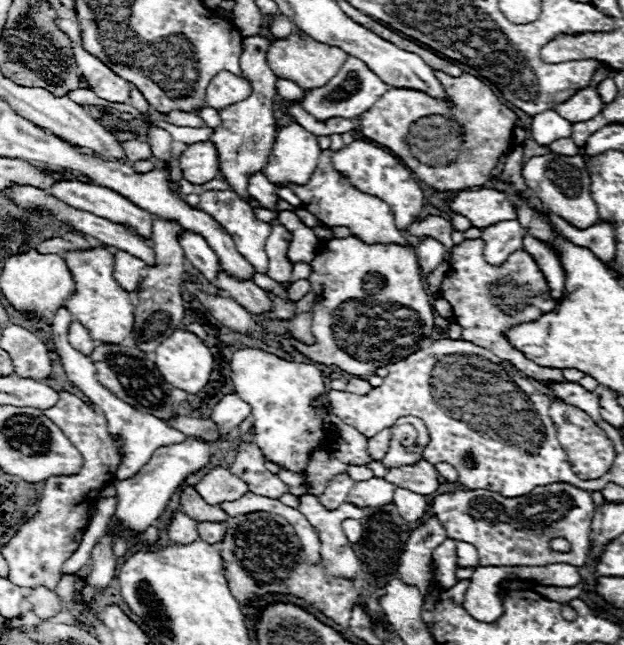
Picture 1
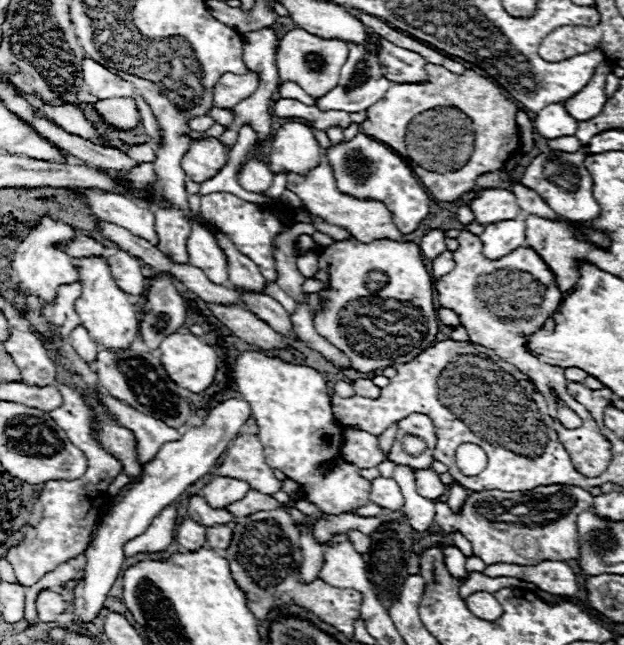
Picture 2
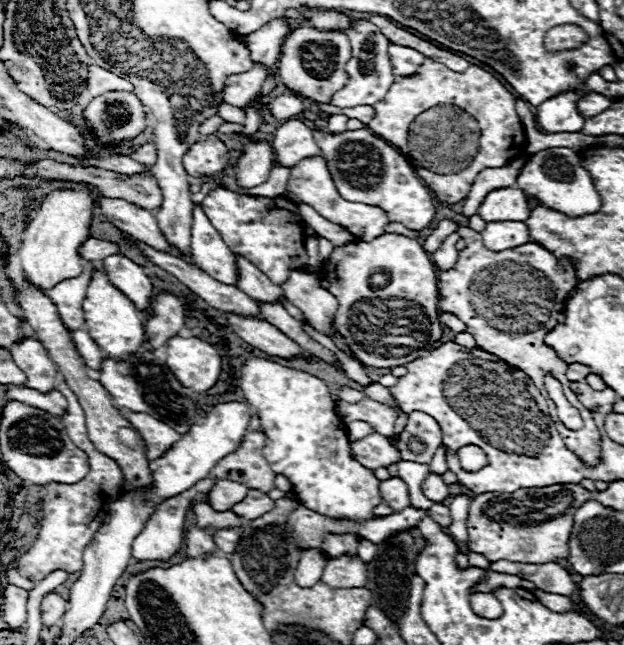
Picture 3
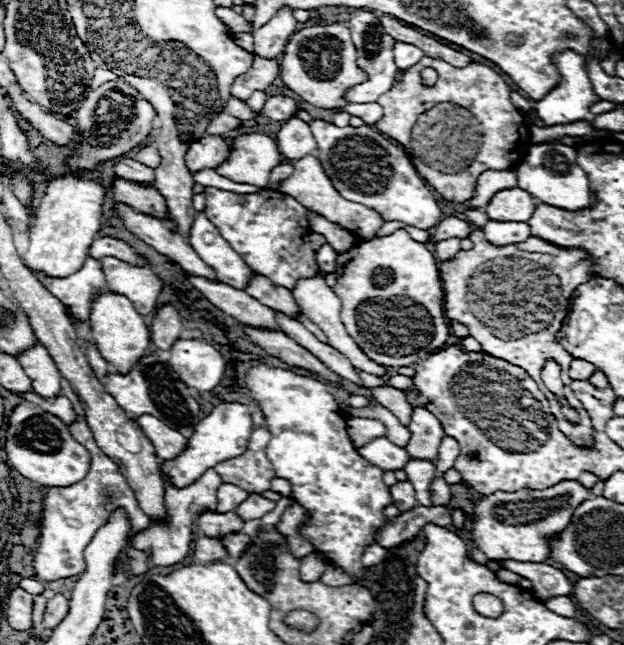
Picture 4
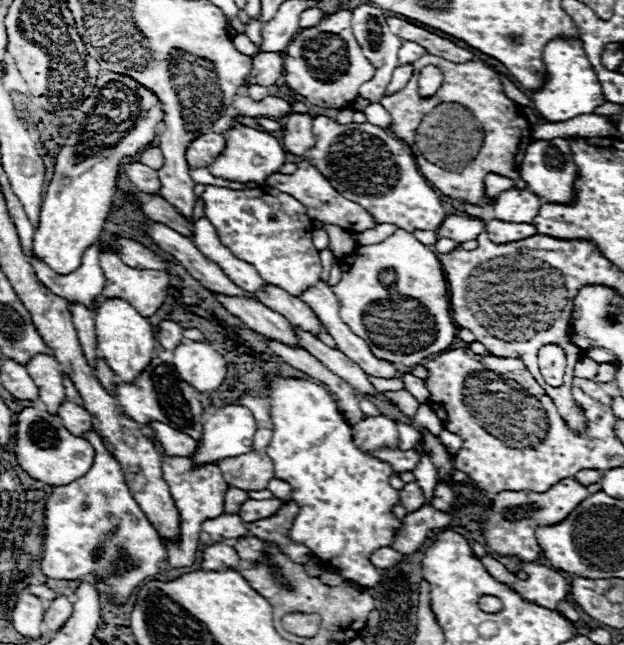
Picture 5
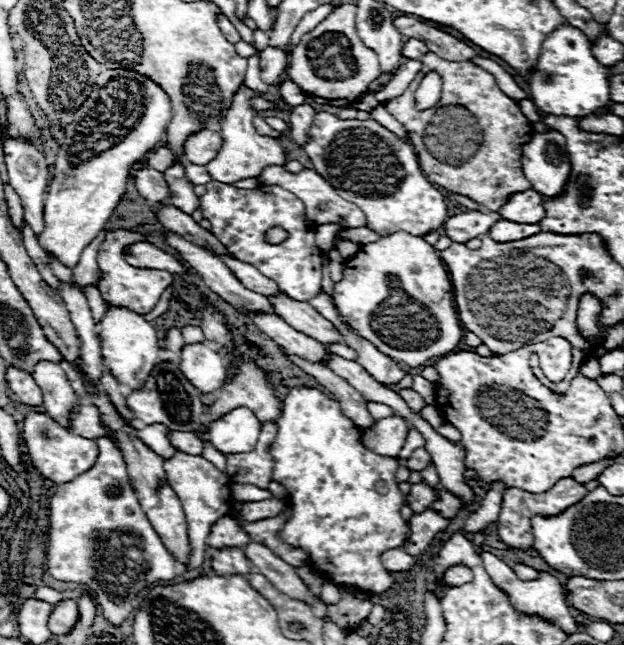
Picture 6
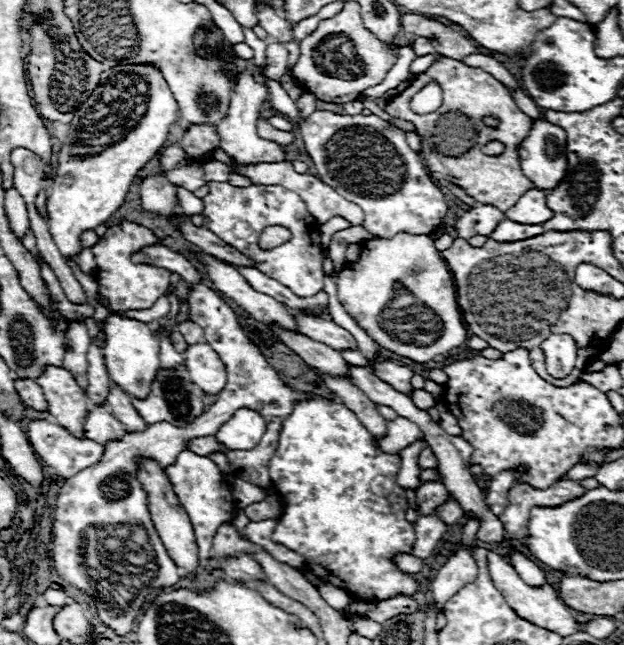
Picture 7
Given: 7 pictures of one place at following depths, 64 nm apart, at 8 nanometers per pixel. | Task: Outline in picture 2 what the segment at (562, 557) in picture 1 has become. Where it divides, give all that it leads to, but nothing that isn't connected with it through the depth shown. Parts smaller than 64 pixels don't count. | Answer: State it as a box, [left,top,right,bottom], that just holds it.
[434,484,594,565]

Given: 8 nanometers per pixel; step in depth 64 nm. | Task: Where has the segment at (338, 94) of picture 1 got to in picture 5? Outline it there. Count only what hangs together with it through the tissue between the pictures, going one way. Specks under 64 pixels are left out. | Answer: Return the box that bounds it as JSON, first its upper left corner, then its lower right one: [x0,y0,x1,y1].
[352,2,402,102]

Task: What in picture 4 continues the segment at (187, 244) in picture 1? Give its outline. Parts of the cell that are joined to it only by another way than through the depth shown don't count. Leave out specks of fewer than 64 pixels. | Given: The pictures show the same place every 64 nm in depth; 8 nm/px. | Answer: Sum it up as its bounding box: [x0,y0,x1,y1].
[190,212,254,288]

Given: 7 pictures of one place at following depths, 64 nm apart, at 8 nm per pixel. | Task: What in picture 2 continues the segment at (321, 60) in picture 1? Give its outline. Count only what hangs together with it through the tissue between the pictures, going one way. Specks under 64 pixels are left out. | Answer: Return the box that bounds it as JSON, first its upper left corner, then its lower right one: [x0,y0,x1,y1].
[276,28,348,98]

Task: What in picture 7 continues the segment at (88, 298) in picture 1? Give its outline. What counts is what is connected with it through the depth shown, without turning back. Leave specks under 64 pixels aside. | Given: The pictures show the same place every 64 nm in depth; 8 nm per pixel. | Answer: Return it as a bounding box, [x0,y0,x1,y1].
[104,316,160,398]

